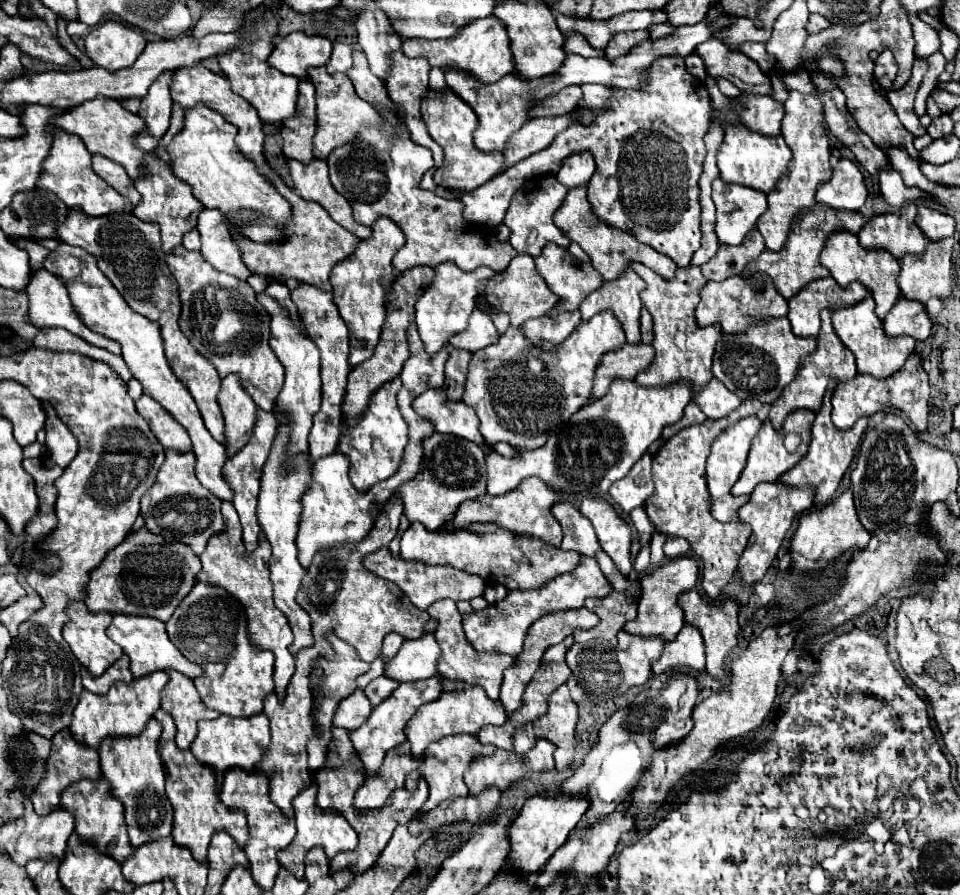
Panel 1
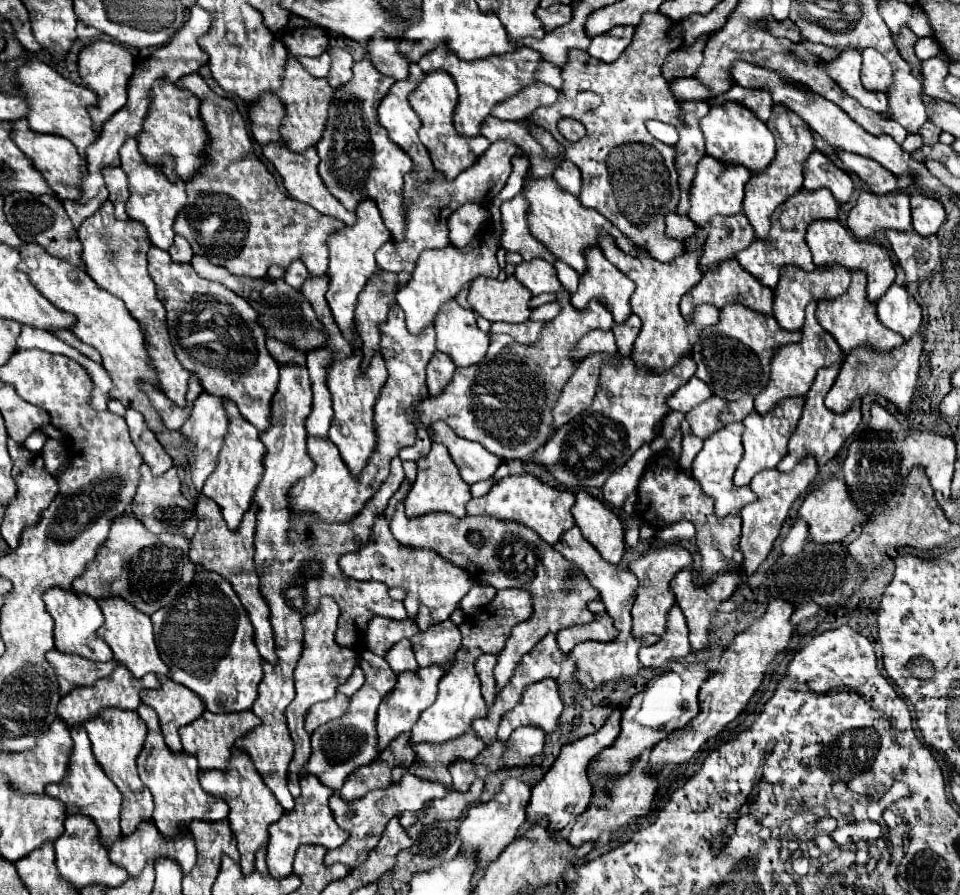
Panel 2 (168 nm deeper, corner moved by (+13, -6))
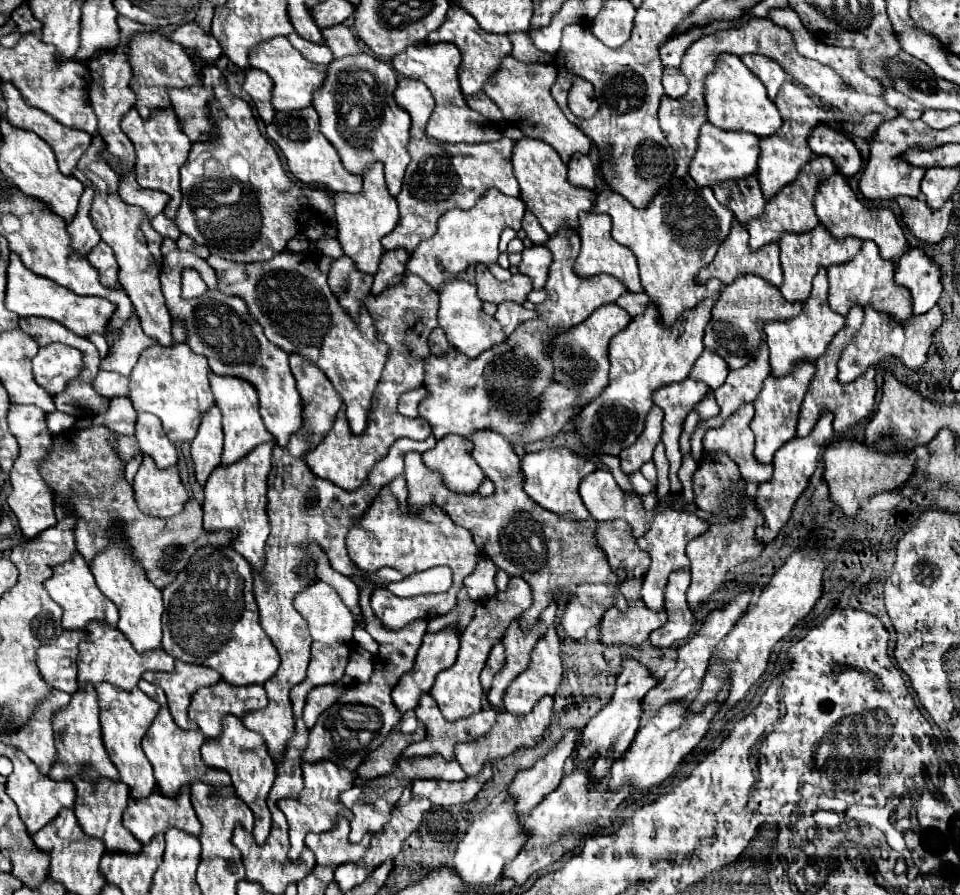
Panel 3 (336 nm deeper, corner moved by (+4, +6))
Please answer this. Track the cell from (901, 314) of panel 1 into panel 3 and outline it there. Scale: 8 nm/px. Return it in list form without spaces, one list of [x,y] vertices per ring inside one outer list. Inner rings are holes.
[[[917,248],[907,250],[895,268],[895,284],[909,290],[913,314],[925,314],[937,304],[943,290],[939,278],[939,266]]]

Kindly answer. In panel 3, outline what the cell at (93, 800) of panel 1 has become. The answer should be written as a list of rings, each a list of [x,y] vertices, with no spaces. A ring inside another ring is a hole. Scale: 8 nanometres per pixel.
[[[87,686],[83,692],[75,692],[71,696],[71,704],[55,714],[53,730],[55,730],[55,746],[59,748],[59,754],[57,754],[57,762],[49,770],[51,780],[71,780],[75,776],[83,776],[89,782],[97,782],[99,778],[119,780],[119,772],[111,762],[107,750],[103,748],[103,738],[99,728],[99,704],[93,686]]]

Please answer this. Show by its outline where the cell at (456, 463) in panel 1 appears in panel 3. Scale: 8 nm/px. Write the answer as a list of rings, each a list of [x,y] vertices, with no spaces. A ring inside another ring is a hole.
[[[449,434],[437,440],[435,448],[423,452],[423,462],[431,472],[439,474],[451,492],[473,494],[485,474],[469,456],[469,448],[471,442],[467,436]]]

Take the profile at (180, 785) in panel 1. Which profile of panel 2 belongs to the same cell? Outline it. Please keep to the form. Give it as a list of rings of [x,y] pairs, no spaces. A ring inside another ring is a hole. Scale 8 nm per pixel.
[[[140,704],[138,706],[138,714],[142,716],[142,720],[148,726],[148,736],[144,742],[144,748],[138,756],[138,776],[144,782],[144,786],[152,792],[154,796],[154,824],[158,826],[158,830],[164,836],[176,836],[180,832],[186,830],[186,826],[190,824],[190,820],[198,818],[198,820],[224,820],[228,816],[228,804],[218,798],[212,796],[208,792],[202,790],[200,782],[198,782],[198,762],[194,760],[194,756],[186,754],[186,752],[170,752],[170,748],[164,742],[164,736],[160,732],[160,724],[158,724],[158,716],[156,712],[146,706]]]

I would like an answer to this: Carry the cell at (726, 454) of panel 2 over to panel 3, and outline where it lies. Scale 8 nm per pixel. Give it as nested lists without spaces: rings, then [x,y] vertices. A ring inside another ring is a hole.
[[[743,404],[721,428],[707,430],[703,438],[705,454],[727,454],[741,472],[741,478],[749,484],[763,484],[771,480],[773,466],[771,464],[759,464],[753,456],[755,438],[749,428],[749,422],[753,418],[753,404]]]

